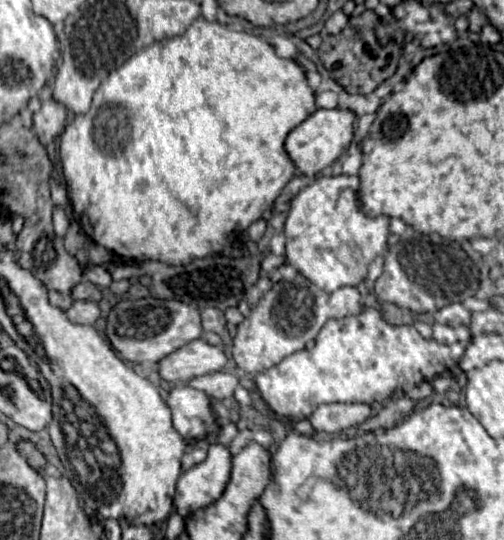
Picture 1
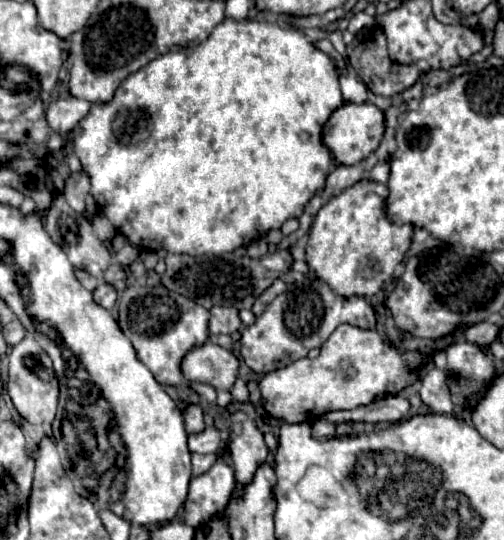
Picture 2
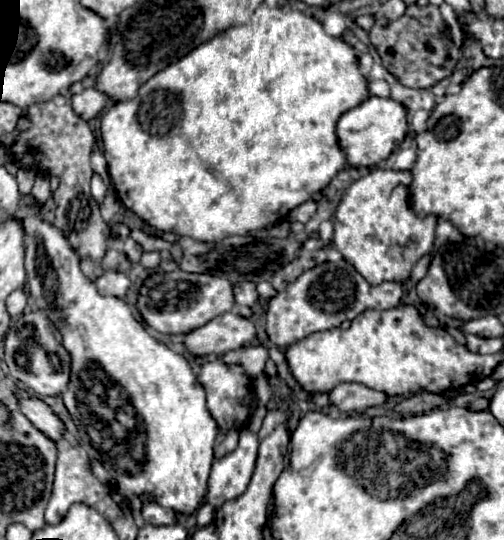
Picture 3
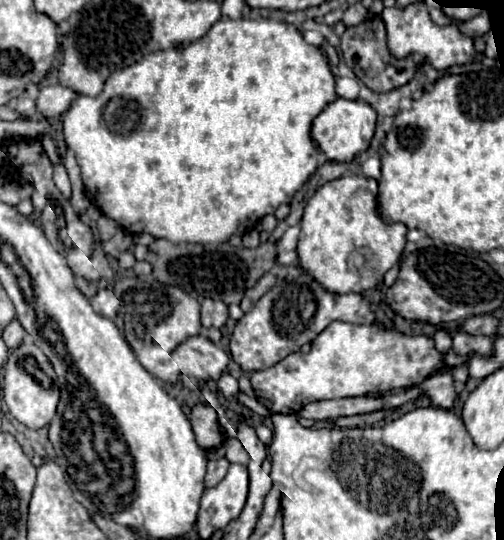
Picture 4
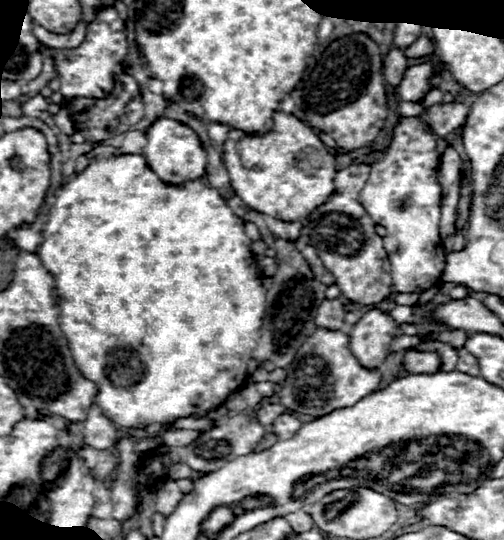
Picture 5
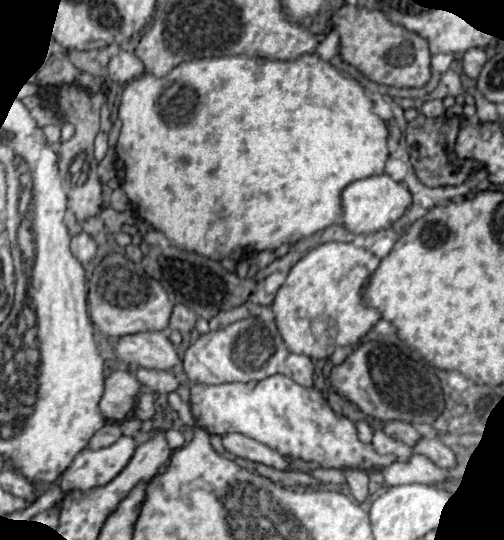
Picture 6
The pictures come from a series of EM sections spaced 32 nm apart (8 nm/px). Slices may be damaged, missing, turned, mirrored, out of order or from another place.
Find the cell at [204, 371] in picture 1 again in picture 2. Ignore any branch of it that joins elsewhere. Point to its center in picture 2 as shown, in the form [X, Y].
[216, 366]

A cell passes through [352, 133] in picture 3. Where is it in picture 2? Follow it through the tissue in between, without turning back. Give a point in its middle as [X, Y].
[355, 131]

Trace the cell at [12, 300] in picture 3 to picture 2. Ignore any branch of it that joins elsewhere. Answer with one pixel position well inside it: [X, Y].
[14, 332]

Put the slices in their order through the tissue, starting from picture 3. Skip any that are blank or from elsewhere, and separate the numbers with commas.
3, 1, 6, 4, 5, 2

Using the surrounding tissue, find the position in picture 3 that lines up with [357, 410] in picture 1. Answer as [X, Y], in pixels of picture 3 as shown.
[378, 394]

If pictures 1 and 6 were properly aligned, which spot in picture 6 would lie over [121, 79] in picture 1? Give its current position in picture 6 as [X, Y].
[202, 70]

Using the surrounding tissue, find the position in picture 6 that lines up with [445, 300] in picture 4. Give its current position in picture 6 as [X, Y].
[380, 398]

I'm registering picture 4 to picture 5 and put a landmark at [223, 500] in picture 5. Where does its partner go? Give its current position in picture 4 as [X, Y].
[19, 248]

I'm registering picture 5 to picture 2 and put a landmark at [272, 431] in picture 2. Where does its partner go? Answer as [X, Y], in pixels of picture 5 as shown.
[450, 287]

